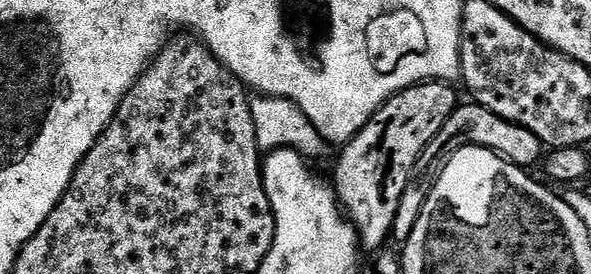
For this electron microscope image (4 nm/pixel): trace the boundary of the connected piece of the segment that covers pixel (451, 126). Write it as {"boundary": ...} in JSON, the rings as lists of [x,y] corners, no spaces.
{"boundary":[[[460,103],[456,107],[455,113],[448,118],[445,126],[441,126],[439,133],[432,138],[429,146],[425,146],[423,153],[419,155],[419,161],[415,164],[414,175],[407,184],[405,194],[401,194],[401,206],[397,206],[397,214],[393,218],[390,239],[396,240],[396,245],[406,244],[409,234],[413,234],[413,226],[417,226],[417,218],[425,206],[427,195],[431,192],[433,173],[440,161],[448,154],[456,152],[459,148],[470,148],[472,146],[488,148],[511,164],[528,170],[534,169],[533,166],[539,159],[539,163],[544,159],[545,145],[539,141],[537,134],[525,130],[525,126],[517,126],[513,122],[493,114],[493,110],[485,110],[480,104],[466,103]]]}

